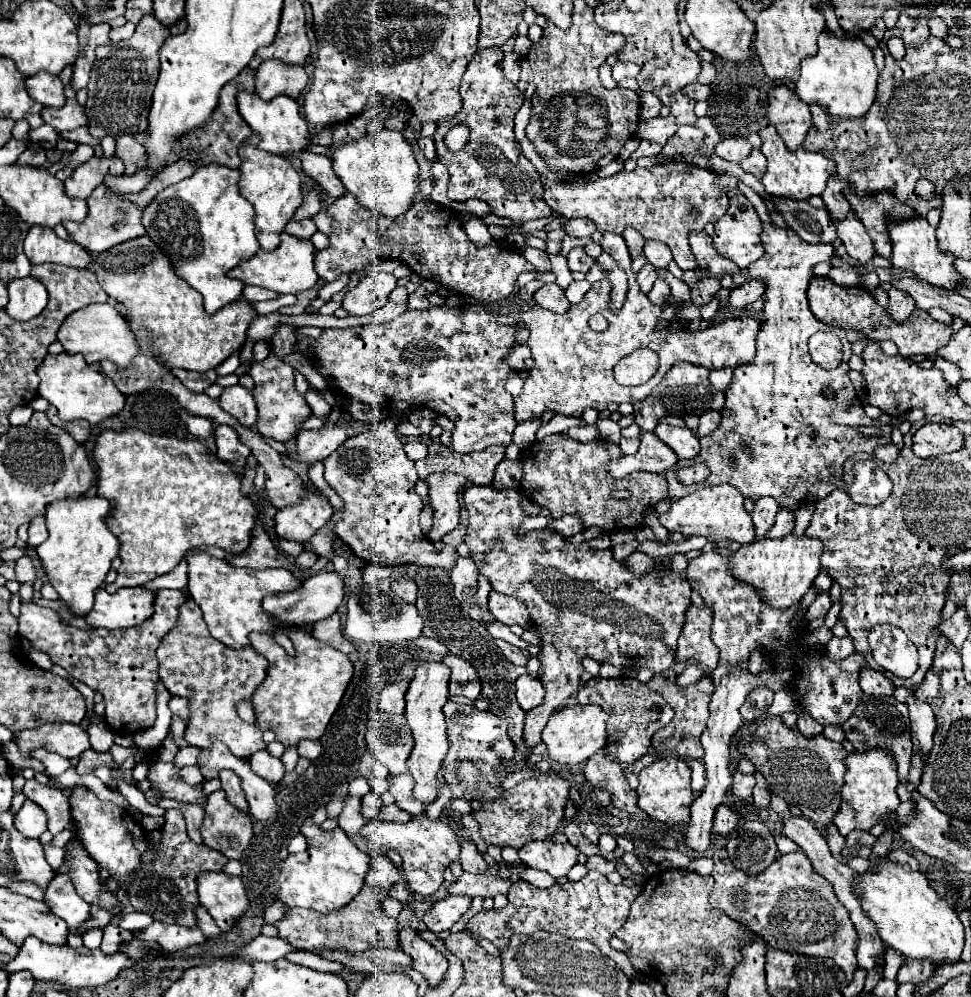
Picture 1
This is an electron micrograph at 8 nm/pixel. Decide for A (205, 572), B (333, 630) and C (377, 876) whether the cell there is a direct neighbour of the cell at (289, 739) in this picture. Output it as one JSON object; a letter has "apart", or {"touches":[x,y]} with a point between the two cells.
{"A":{"touches":[277,642]},"B":{"touches":[328,645]},"C":"apart"}

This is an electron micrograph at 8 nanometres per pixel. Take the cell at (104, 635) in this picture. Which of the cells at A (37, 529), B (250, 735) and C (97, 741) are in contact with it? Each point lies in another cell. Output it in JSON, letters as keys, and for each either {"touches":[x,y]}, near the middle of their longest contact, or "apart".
{"A":"apart","B":{"touches":[164,635]},"C":{"touches":[109,726]}}

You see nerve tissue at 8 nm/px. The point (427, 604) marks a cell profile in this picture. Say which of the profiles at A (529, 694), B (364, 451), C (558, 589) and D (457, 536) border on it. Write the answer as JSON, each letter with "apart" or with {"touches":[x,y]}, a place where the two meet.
{"A":{"touches":[515,692]},"B":{"touches":[435,566]},"C":{"touches":[522,733]},"D":"apart"}

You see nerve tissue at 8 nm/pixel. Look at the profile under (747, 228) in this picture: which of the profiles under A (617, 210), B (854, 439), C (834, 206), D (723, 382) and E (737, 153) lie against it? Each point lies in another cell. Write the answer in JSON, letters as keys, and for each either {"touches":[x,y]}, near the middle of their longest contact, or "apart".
{"A":{"touches":[726,211]},"B":{"touches":[762,246]},"C":"apart","D":"apart","E":"apart"}

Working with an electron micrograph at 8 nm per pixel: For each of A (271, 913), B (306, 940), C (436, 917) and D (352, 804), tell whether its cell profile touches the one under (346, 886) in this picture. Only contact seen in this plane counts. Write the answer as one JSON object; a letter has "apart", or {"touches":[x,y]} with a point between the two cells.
{"A":{"touches":[282,902]},"B":{"touches":[330,911]},"C":"apart","D":{"touches":[349,838]}}

